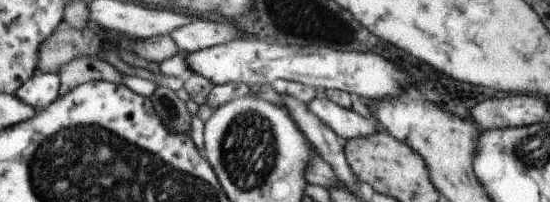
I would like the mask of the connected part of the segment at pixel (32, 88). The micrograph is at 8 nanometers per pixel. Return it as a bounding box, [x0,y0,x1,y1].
[18,72,63,110]

